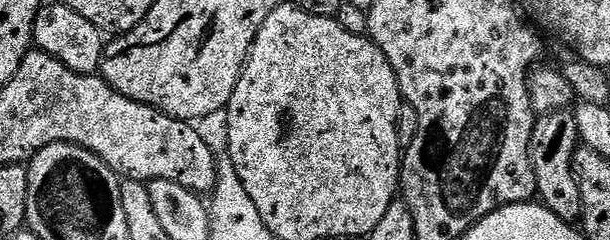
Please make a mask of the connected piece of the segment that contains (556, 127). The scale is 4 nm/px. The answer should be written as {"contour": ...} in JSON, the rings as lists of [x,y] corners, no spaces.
{"contour":[[[568,110],[540,116],[532,131],[530,159],[536,177],[536,194],[542,206],[555,213],[564,223],[574,224],[581,216],[581,194],[573,173],[574,153],[580,144],[576,116]]]}

